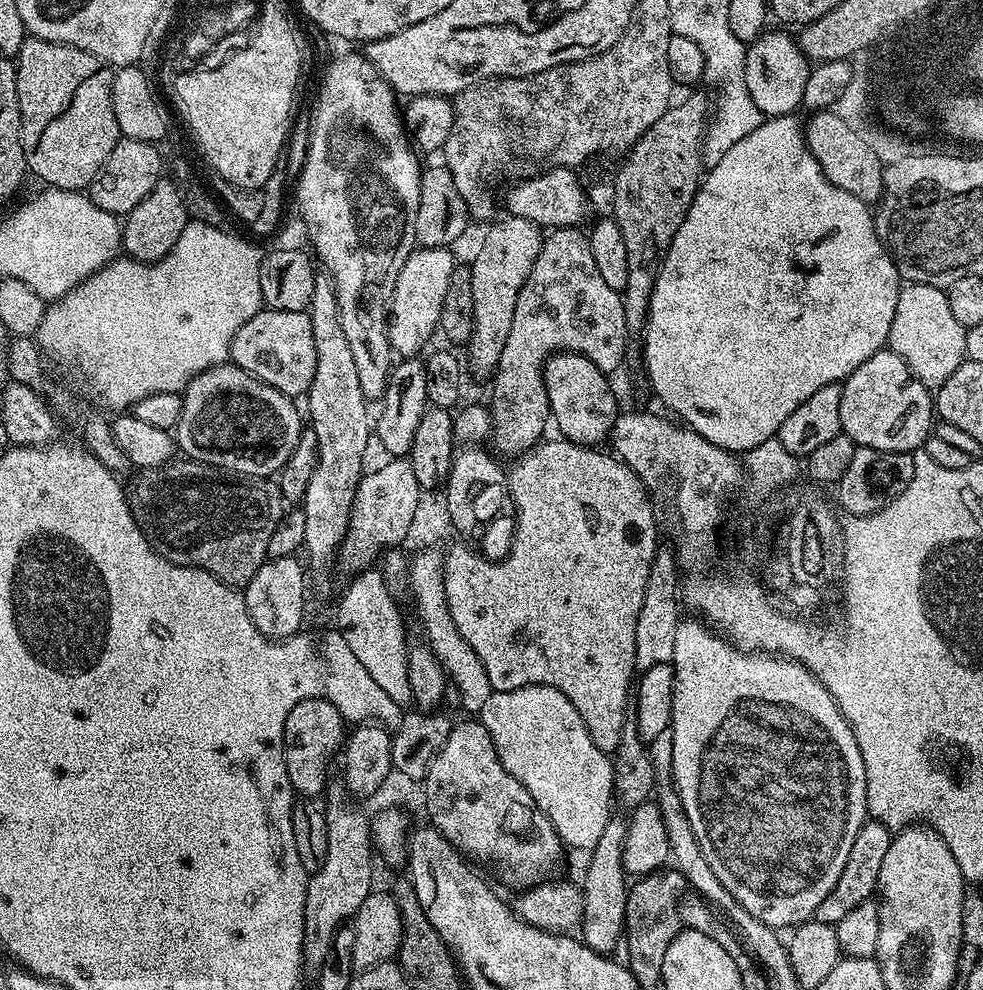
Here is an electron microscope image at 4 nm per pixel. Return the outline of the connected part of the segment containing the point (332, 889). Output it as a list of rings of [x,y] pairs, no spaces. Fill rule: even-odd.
[[[332,782],[327,785],[326,797],[328,804],[324,808],[324,817],[326,818],[326,862],[316,872],[311,873],[308,889],[306,890],[306,910],[304,911],[304,925],[302,926],[302,958],[304,959],[304,968],[310,970],[319,970],[322,962],[326,962],[326,953],[329,952],[332,945],[334,934],[341,926],[351,921],[362,902],[374,891],[372,884],[372,856],[374,857],[374,847],[372,835],[369,833],[369,817],[363,816],[357,805],[353,803],[347,792],[344,791],[344,785],[340,782]]]

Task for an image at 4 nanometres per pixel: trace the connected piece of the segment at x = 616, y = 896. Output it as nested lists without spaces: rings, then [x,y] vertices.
[[[610,818],[606,822],[606,830],[602,830],[602,838],[590,850],[592,861],[584,872],[584,913],[580,919],[579,935],[590,950],[601,954],[612,954],[616,943],[621,943],[626,918],[626,898],[630,887],[626,879],[622,850],[626,838],[627,823],[623,819]]]

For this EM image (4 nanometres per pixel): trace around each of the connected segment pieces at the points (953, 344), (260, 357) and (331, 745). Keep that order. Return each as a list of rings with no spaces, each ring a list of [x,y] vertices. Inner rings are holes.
[[[905,283],[898,294],[898,310],[894,310],[894,322],[890,322],[887,347],[930,390],[935,390],[958,370],[966,357],[966,329],[954,318],[950,310],[948,293],[932,284]]]
[[[270,307],[256,312],[254,318],[250,318],[250,322],[246,322],[246,326],[242,326],[238,334],[234,334],[230,360],[254,378],[278,390],[283,396],[303,397],[314,382],[316,365],[314,330],[308,313],[274,310]]]
[[[315,696],[309,700],[298,702],[290,714],[286,714],[284,723],[284,765],[286,774],[290,778],[290,786],[293,793],[300,798],[316,798],[316,795],[325,791],[329,783],[328,763],[332,760],[332,755],[341,751],[346,739],[346,721],[340,716],[339,707],[333,701]]]

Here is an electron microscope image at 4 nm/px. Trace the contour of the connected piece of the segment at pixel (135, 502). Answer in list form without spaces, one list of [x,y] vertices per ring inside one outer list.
[[[173,458],[167,464],[157,468],[139,469],[132,478],[132,485],[127,485],[126,488],[128,509],[134,518],[134,522],[140,527],[140,533],[147,538],[149,548],[161,560],[167,560],[169,564],[181,564],[184,568],[200,568],[203,572],[209,572],[215,580],[221,580],[222,583],[229,586],[246,586],[250,582],[250,578],[254,578],[254,574],[258,574],[258,570],[263,566],[264,561],[268,559],[270,534],[274,534],[278,522],[284,517],[286,511],[284,495],[280,492],[280,485],[275,479],[229,474],[219,468],[213,468],[211,464],[202,464],[187,458]]]

